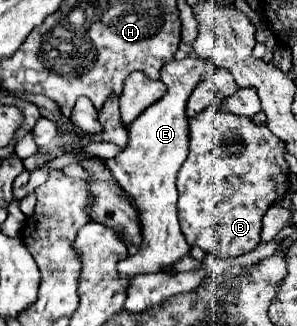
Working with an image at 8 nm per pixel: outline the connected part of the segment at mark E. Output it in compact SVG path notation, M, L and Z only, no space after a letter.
M173 60L161 72L161 82L167 86L167 92L161 100L151 104L131 126L129 142L125 150L107 160L107 168L117 178L117 182L127 192L139 212L141 224L141 246L135 256L117 264L119 276L137 276L165 272L175 274L173 264L189 254L191 246L185 242L177 220L177 188L175 176L181 164L187 158L187 138L189 138L189 120L185 116L185 104L191 96L195 84L201 82L203 74L211 72L211 64L205 60Z

